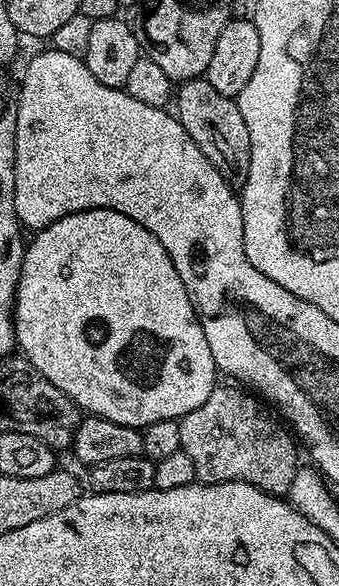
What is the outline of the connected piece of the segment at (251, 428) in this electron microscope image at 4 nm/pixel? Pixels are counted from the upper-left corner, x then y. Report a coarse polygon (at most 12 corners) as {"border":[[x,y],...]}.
{"border":[[215,387],[181,417],[203,484],[285,497],[295,437],[249,391]]}

